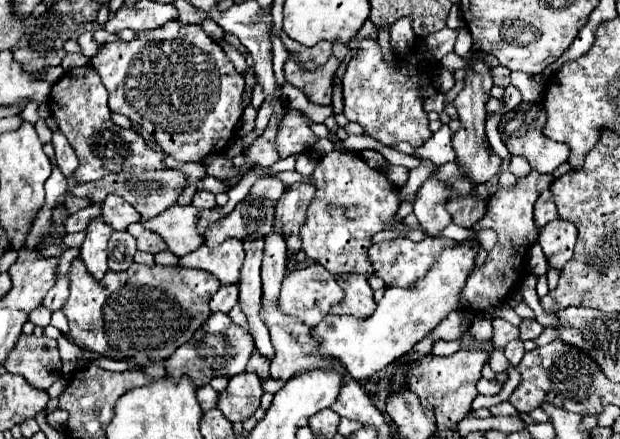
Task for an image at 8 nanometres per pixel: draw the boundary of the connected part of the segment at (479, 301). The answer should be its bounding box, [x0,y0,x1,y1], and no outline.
[460,171,554,313]

